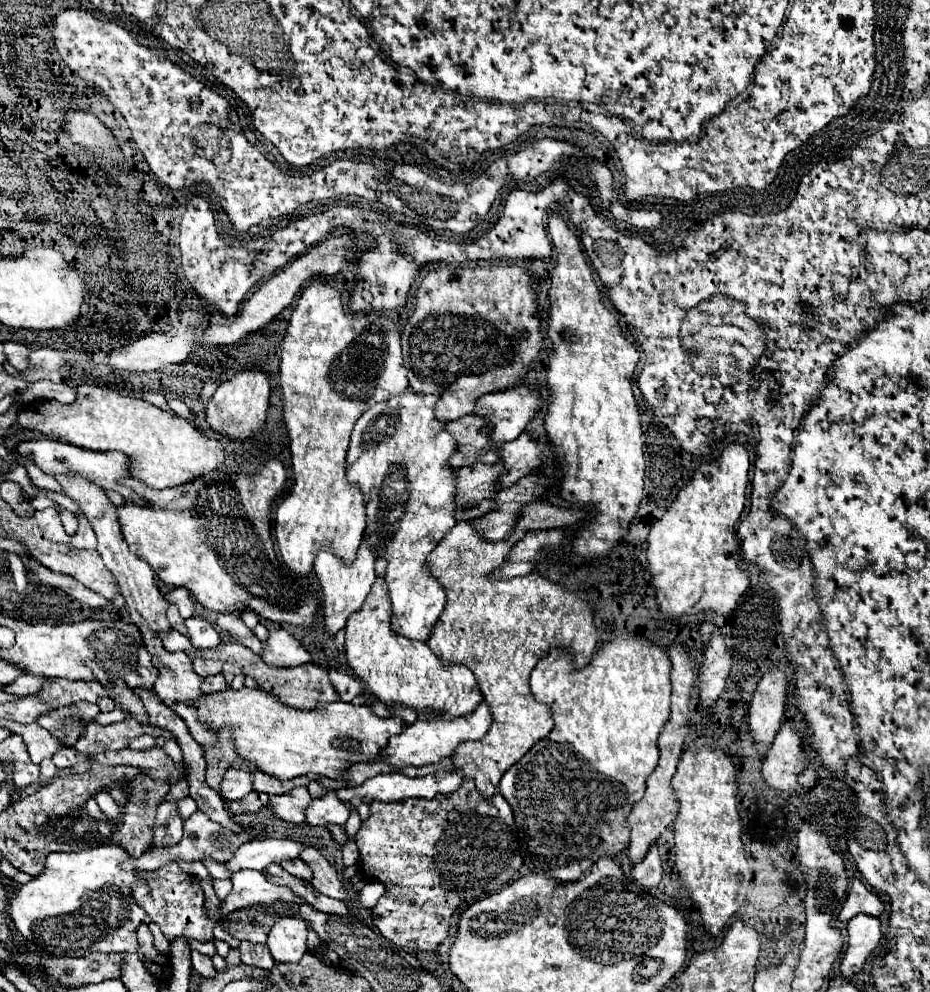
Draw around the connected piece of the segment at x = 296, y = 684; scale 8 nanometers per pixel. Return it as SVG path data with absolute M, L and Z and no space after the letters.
M170 629L166 635L160 635L160 639L162 639L162 645L168 647L170 653L174 653L174 651L184 651L184 653L188 653L192 659L194 659L194 657L218 659L218 661L226 661L226 663L232 663L232 665L240 667L246 677L256 679L256 683L258 683L258 687L260 687L262 691L268 691L270 695L276 695L282 703L288 703L290 707L298 707L298 709L310 711L310 709L314 709L318 703L332 703L332 701L338 699L338 693L334 691L334 687L332 687L332 683L330 683L330 679L328 679L326 669L316 667L316 665L312 665L312 663L306 663L306 665L300 665L300 667L270 667L270 665L266 665L258 655L254 655L248 647L244 647L244 645L240 645L240 643L222 643L220 647L214 647L214 649L194 649L184 635L180 635L178 631L172 631L172 629Z

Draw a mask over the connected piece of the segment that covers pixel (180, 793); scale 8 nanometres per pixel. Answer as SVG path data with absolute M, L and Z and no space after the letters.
M174 783L172 787L170 787L170 791L168 791L168 795L166 795L166 801L178 801L178 799L182 799L182 797L186 797L188 795L188 783Z

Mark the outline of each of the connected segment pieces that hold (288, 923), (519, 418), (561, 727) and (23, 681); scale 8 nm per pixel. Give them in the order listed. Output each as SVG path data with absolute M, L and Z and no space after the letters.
M282 917L276 919L268 933L270 955L276 963L296 963L306 953L306 935L308 927L302 919Z
M516 387L482 395L474 413L492 423L492 443L506 443L514 441L524 431L528 421L538 413L538 407L540 395L536 389Z
M620 637L614 639L610 643L606 643L594 657L592 661L580 669L574 671L572 669L572 657L564 651L564 649L554 649L550 651L544 659L538 661L538 665L534 667L532 675L530 675L530 693L536 701L546 703L552 709L552 717L554 717L554 729L550 731L550 735L546 737L546 741L536 743L516 765L512 765L500 785L498 791L500 795L508 801L508 805L514 811L514 823L518 829L518 851L522 855L524 865L532 871L532 873L540 873L540 875L548 875L550 879L558 879L560 885L564 883L576 883L578 879L582 879L584 875L588 875L590 867L604 855L608 857L618 857L618 853L622 853L624 849L628 849L628 839L630 839L630 831L628 831L628 815L634 807L636 801L642 799L644 795L644 781L646 777L654 771L656 763L658 763L658 735L662 731L662 727L666 725L668 717L670 717L670 659L664 647L658 647L650 641L644 639L634 639L634 637Z
M20 675L16 681L12 681L8 687L6 693L10 695L18 695L18 697L26 697L26 695L32 695L32 693L38 693L42 689L42 683L46 679L44 677L34 677L34 675Z

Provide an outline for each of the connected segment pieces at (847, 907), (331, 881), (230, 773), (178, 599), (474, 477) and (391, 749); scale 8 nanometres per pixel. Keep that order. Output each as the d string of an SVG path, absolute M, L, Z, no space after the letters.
M854 879L852 887L850 887L850 893L848 893L848 899L846 899L842 911L838 913L838 919L842 923L848 923L858 913L866 913L866 915L878 917L882 911L884 911L884 905L878 899L878 895L868 891L862 881Z
M308 847L308 851L304 851L304 855L300 855L300 859L310 865L310 869L312 869L312 879L310 879L310 883L312 883L320 893L324 893L324 895L328 895L328 897L336 897L336 899L340 899L340 901L350 899L342 877L340 877L340 875L336 873L336 869L320 855L318 849Z
M228 769L224 773L222 785L220 785L220 795L226 801L234 801L234 799L242 799L244 795L248 795L252 791L252 775L244 769Z
M176 587L176 589L168 591L164 597L166 597L168 603L178 607L182 619L188 619L188 617L194 615L194 605L192 605L192 599L190 599L190 593L184 587Z
M476 463L456 471L456 521L476 519L492 509L496 479L504 473L500 465Z
M484 701L480 703L480 707L474 713L470 713L466 717L442 719L440 715L428 715L426 719L418 719L416 723L404 727L404 733L392 737L388 741L388 745L384 747L378 761L390 765L392 769L424 767L424 765L440 763L442 759L450 757L460 743L482 739L486 735L486 731L490 729L490 723L492 723L492 715L490 715L490 709L488 709L488 705Z

